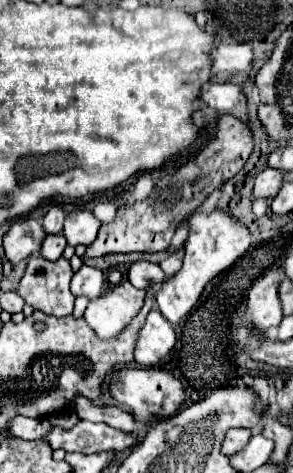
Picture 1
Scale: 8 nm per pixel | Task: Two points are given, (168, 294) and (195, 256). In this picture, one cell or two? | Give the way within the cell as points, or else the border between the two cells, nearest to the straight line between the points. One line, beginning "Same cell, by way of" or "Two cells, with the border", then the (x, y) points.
Same cell, by way of (169, 287), (175, 281)

